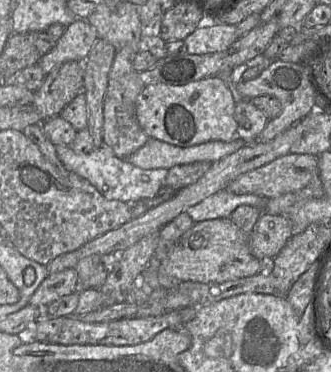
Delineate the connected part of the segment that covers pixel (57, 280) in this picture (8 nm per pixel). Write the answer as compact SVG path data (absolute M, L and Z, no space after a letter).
M68 268L48 276L29 299L29 304L44 308L54 300L78 291L79 277L75 268Z

